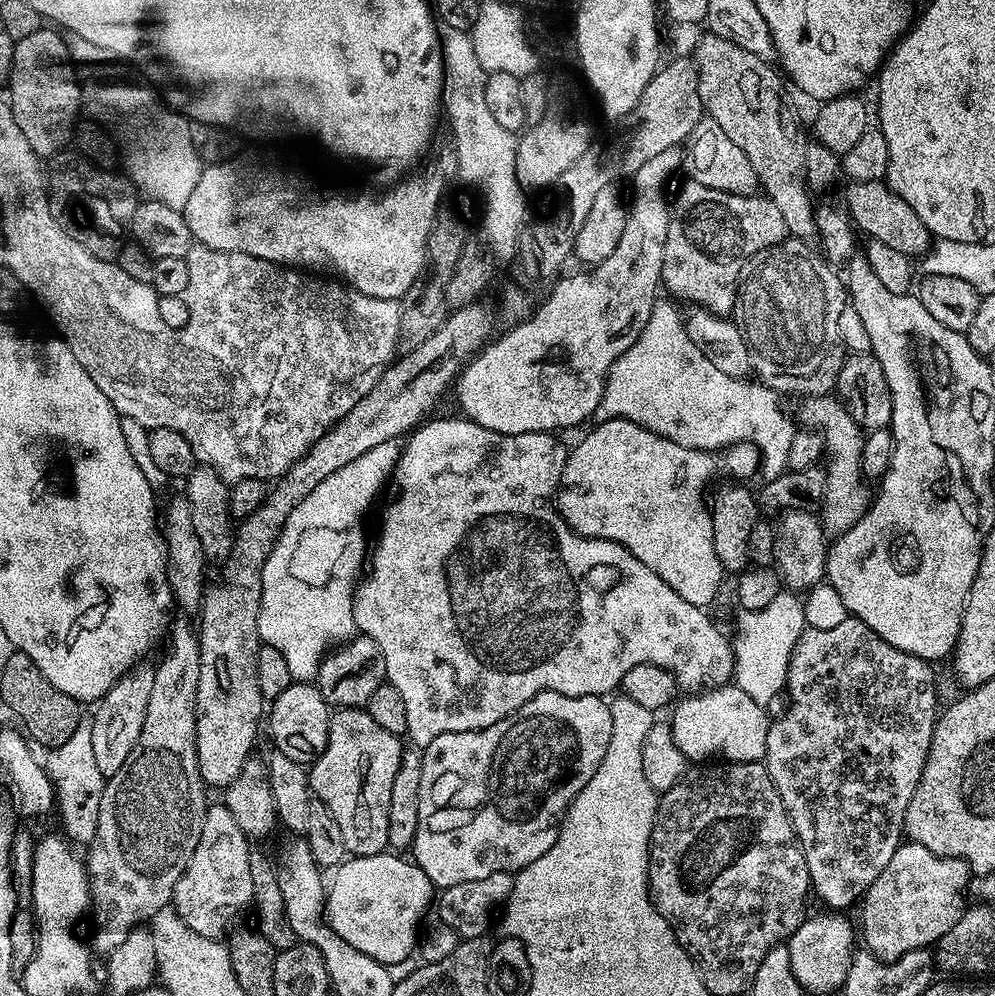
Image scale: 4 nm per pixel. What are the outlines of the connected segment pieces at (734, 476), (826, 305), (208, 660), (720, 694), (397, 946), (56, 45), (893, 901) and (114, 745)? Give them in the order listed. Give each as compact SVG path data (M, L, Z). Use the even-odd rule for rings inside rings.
M601 419L599 423L593 432L586 433L576 445L571 445L554 501L561 518L579 536L623 544L638 562L650 566L670 590L686 598L686 602L707 609L708 603L720 592L720 579L726 576L718 562L718 554L714 554L712 513L706 503L708 483L715 476L724 476L720 478L732 482L748 482L760 471L760 451L752 444L732 444L715 452L703 452L678 446L678 442L670 442L629 420Z
M786 238L781 244L770 246L758 254L754 254L744 262L744 269L740 272L740 280L736 283L736 306L734 309L735 323L739 324L744 339L751 351L758 357L759 379L774 391L787 394L787 392L800 392L801 397L805 396L827 396L835 389L838 374L842 370L846 359L846 349L842 342L842 334L838 334L838 317L846 306L846 284L843 279L836 277L837 269L824 259L823 255L811 243Z
M484 302L467 304L461 308L449 311L444 319L444 325L426 342L414 351L403 353L386 369L382 378L375 384L373 390L354 406L343 419L316 440L314 446L271 485L268 497L258 506L254 514L239 521L234 532L232 554L228 557L224 568L224 584L216 584L204 593L204 605L200 607L198 631L200 634L200 657L202 666L198 669L198 694L196 695L196 753L198 754L198 770L205 785L209 789L223 790L230 787L234 778L242 770L244 763L253 755L252 743L256 740L256 731L261 731L262 717L266 712L266 701L258 686L258 650L261 646L260 631L258 630L258 614L262 598L262 570L264 563L270 558L274 546L280 537L280 531L286 526L290 514L318 486L318 482L326 482L326 478L335 470L340 470L348 462L360 458L368 450L376 446L405 437L411 433L428 415L428 411L443 396L444 390L457 379L466 361L470 360L493 335L492 312Z
M735 686L701 690L695 694L685 695L683 698L684 701L681 699L671 709L673 712L670 727L674 742L678 750L682 750L685 761L717 760L734 764L755 764L763 761L766 754L766 734L770 723L765 705L754 702L750 694Z
M385 850L373 856L352 856L345 859L332 874L332 882L330 878L327 885L327 918L339 937L350 942L354 950L362 951L363 954L387 966L400 964L411 952L413 955L417 951L418 933L422 928L420 919L423 918L428 903L431 900L433 903L434 889L430 878L422 874L415 862L403 855Z
M42 26L34 30L34 34L14 43L14 62L6 81L6 95L12 103L14 118L22 135L26 142L30 142L30 150L34 150L36 156L55 157L67 149L64 148L67 144L69 147L73 143L76 125L82 116L82 80L76 77L76 71L78 68L68 49L67 39L55 27Z
M901 843L900 848L894 850L894 858L890 858L886 870L882 870L878 878L874 878L870 890L862 897L864 909L860 912L860 924L864 927L862 940L863 943L864 940L868 943L865 944L867 951L887 962L902 958L919 948L935 945L946 934L946 930L950 930L950 926L954 926L958 918L962 918L966 907L964 891L968 888L968 876L970 877L970 869L967 860L935 856L921 844Z
M137 666L125 674L111 690L95 705L96 710L91 713L93 730L91 731L91 745L94 746L95 762L104 777L118 774L122 766L130 758L138 738L142 734L142 722L146 722L146 706L150 702L150 690L154 686L154 671L151 667Z

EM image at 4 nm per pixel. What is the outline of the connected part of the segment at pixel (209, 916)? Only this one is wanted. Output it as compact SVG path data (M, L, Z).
M223 802L209 803L208 813L202 822L202 838L198 838L194 858L190 858L182 878L178 878L178 886L174 886L171 903L194 934L220 940L233 927L232 919L252 904L248 844L249 837L244 835L238 822L234 822L234 814L230 814L227 806Z

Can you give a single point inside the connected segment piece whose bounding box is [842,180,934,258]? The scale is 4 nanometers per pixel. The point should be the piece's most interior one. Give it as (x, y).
(874, 208)

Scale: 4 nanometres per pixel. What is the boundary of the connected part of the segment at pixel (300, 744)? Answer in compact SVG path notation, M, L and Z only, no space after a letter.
M293 682L276 700L271 701L270 711L266 716L266 732L272 735L275 751L286 754L294 762L311 766L323 754L328 745L328 731L330 730L330 706L324 701L324 695L319 687L312 682Z

